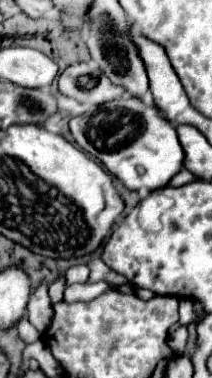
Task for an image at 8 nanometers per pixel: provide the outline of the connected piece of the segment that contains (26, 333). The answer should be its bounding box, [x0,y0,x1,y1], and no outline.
[17,315,41,344]

